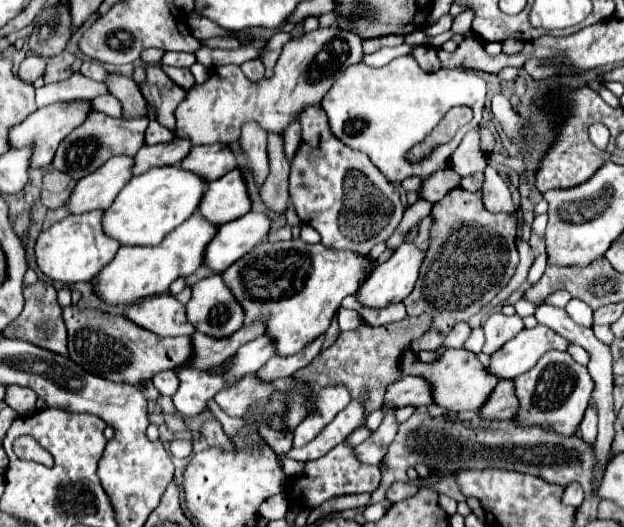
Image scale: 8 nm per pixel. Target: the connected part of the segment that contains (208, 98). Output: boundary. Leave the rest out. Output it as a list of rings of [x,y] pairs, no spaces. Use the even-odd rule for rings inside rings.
[[[337,27],[315,29],[299,39],[291,39],[277,59],[273,79],[251,83],[239,65],[217,67],[203,85],[193,85],[185,99],[175,109],[175,135],[189,137],[195,145],[207,145],[209,141],[233,143],[241,135],[245,121],[257,121],[265,131],[283,133],[283,129],[299,119],[299,113],[319,103],[335,79],[355,63],[363,61],[361,39]]]

